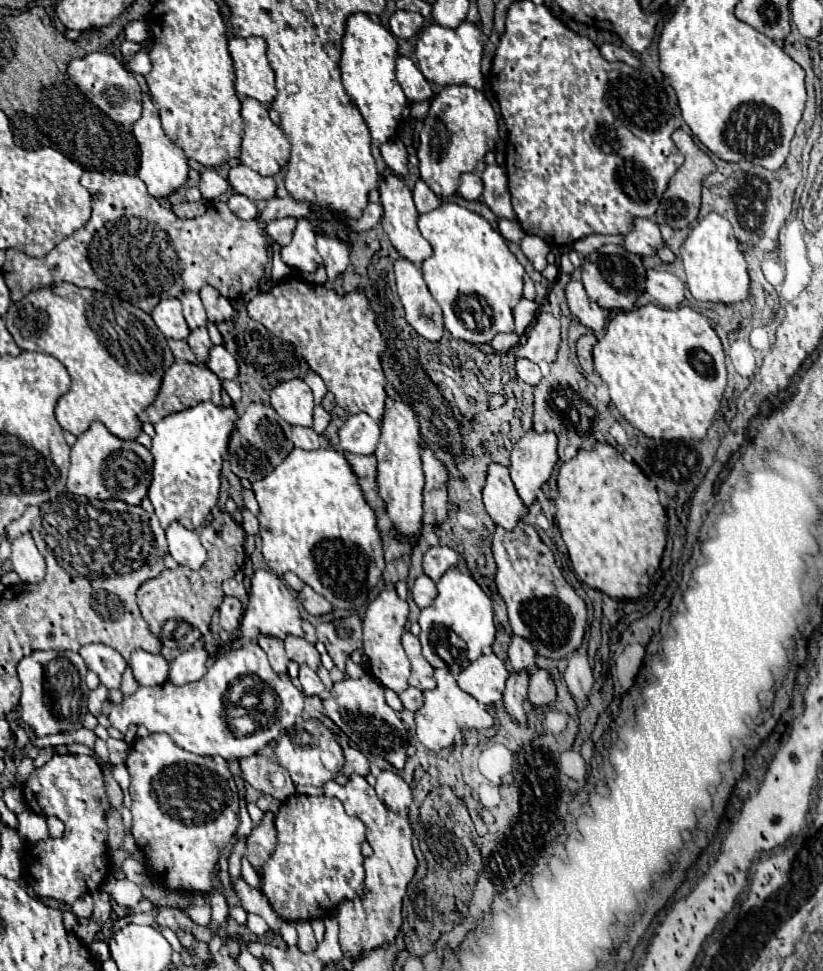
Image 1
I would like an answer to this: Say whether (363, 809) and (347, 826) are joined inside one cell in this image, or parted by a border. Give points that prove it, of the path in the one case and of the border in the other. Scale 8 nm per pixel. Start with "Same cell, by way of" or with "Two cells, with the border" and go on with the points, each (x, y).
Two cells, with the border (296, 794), (309, 795), (309, 797), (337, 797), (342, 801), (342, 805), (344, 805), (348, 815), (358, 817), (364, 823), (366, 826), (366, 840)

